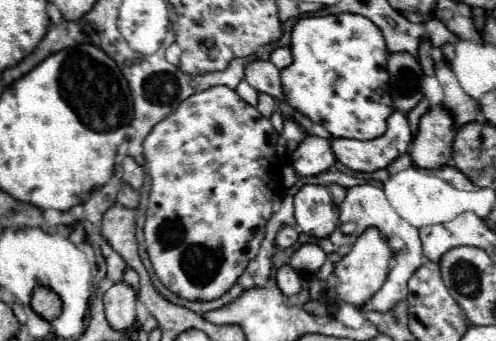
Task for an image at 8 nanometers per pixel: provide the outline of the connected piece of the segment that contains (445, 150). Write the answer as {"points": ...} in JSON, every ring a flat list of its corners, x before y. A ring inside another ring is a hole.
{"points":[[430,107,418,125,418,133,410,145,410,157,416,167,438,169,452,159,452,139,456,135,454,115,444,107]]}

